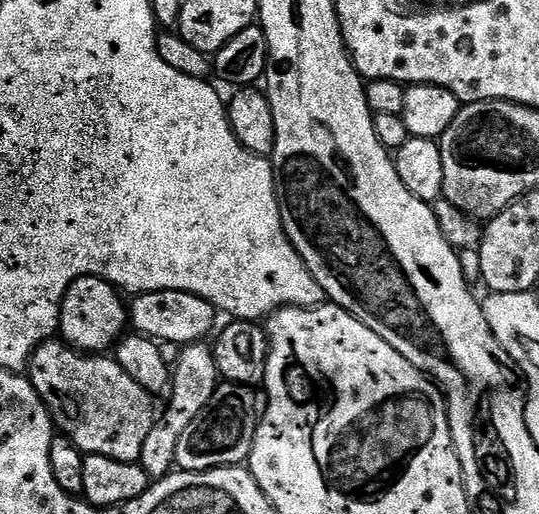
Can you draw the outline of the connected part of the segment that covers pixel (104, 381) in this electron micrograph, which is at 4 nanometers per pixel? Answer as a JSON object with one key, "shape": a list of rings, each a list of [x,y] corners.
{"shape":[[[53,338],[37,346],[32,359],[28,361],[26,375],[46,401],[59,435],[75,448],[90,456],[105,456],[118,462],[134,464],[139,461],[146,434],[150,434],[154,423],[154,400],[146,390],[142,390],[142,386],[138,386],[138,382],[134,382],[134,378],[130,378],[130,374],[126,374],[126,370],[122,370],[116,359],[104,354],[85,354],[63,339]]]}

